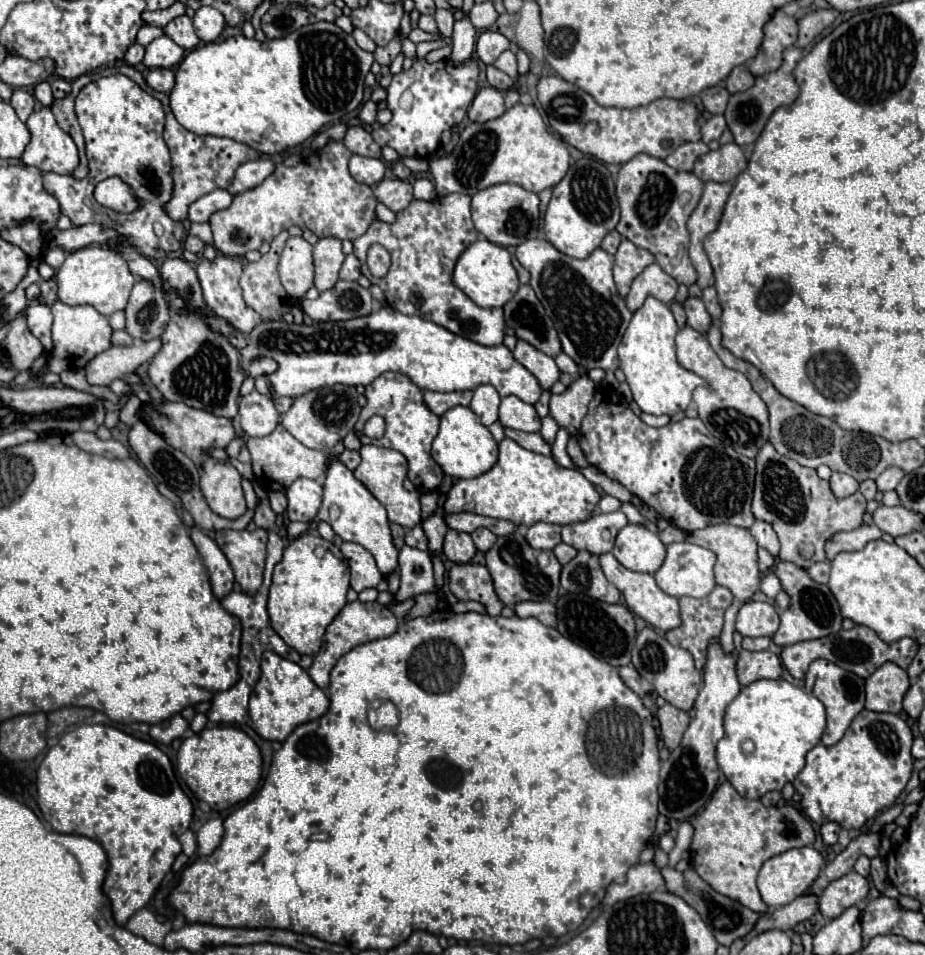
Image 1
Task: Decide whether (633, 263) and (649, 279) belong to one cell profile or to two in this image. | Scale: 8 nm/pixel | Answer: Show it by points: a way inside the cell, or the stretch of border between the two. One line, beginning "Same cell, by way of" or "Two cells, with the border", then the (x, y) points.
Two cells, with the border (625, 298), (630, 291), (634, 278), (650, 266), (650, 264), (655, 263)

